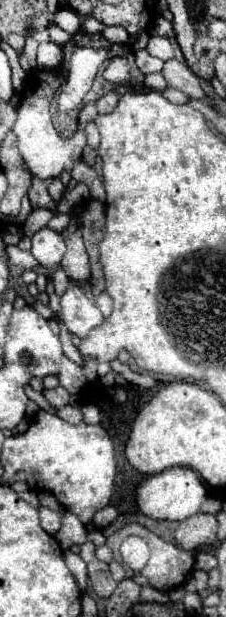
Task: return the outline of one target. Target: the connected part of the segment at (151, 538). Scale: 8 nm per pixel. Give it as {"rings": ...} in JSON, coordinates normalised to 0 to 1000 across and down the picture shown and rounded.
{"rings":[[[571,849],[571,853],[518,859],[500,869],[473,872],[473,885],[500,891],[509,908],[527,908],[527,882],[544,878],[544,872],[562,872],[580,865],[624,869],[668,888],[668,908],[624,924],[624,930],[659,937],[677,953],[757,956],[757,953],[819,943],[819,937],[854,924],[863,898],[712,875],[695,865],[677,865],[668,859],[650,859],[624,849]]]}

